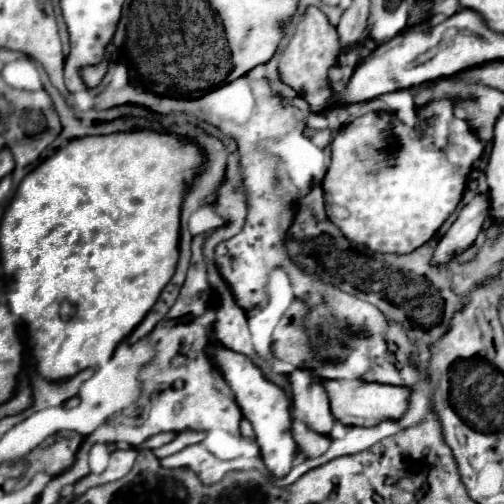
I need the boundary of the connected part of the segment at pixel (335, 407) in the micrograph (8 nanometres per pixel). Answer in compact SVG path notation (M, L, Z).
M322 380L332 416L346 426L374 426L384 418L402 418L408 406L408 390L402 386L368 384L362 380Z

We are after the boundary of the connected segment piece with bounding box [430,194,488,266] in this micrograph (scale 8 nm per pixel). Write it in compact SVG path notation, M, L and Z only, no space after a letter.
M478 194L470 204L466 204L460 210L450 230L440 238L440 242L434 248L430 264L444 266L458 254L466 252L474 244L486 216L488 216L488 196Z

